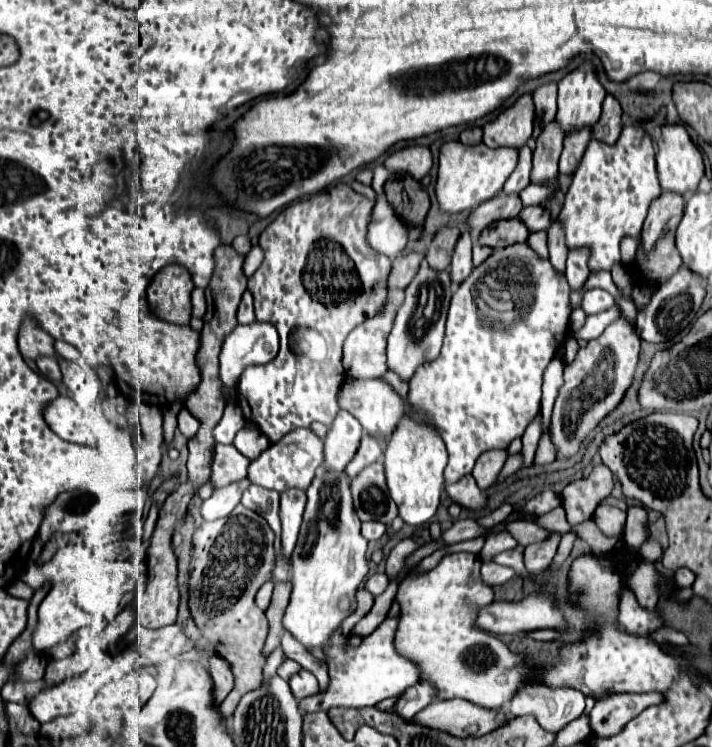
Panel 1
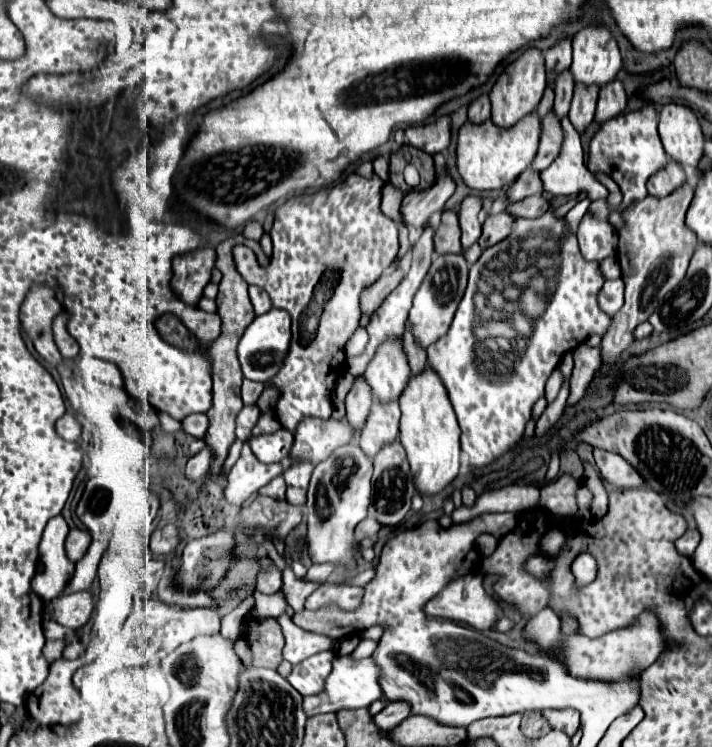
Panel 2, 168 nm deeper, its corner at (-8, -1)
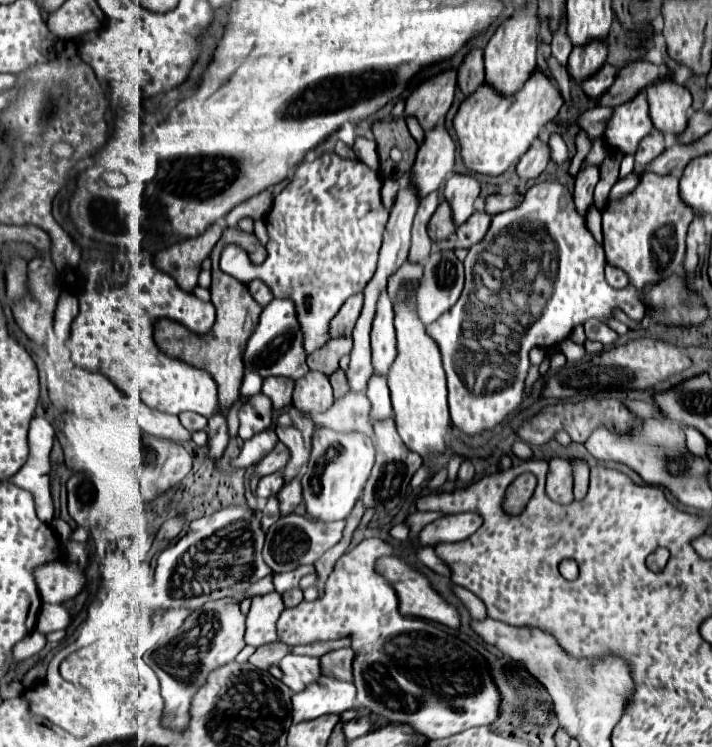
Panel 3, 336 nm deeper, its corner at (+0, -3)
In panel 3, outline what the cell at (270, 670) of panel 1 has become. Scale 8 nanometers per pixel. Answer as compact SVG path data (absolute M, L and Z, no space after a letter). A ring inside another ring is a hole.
M277 591L259 595L251 599L251 609L247 615L247 631L245 631L245 643L254 647L263 643L281 641L277 635L277 619L281 611L285 609L281 595Z

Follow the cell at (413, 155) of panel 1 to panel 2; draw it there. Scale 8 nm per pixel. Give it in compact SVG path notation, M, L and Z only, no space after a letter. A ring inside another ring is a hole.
M441 115L439 119L435 119L435 123L405 129L405 141L423 149L429 155L449 147L449 137L451 137L451 115Z

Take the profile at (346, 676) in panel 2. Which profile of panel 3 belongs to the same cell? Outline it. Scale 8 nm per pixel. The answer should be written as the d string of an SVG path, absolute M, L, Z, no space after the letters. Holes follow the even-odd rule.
M321 675L315 683L291 697L293 723L317 719L327 713L341 715L343 711L355 707L355 699L357 689L351 681Z

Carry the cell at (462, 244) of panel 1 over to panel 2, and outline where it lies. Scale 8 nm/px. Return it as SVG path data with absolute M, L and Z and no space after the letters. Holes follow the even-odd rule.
M467 195L461 201L459 209L459 225L461 225L461 243L463 249L471 247L479 235L481 235L481 223L479 223L479 211L481 211L483 199L477 195Z

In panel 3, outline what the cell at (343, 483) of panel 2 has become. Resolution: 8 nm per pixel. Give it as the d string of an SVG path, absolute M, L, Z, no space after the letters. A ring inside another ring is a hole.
M329 429L315 431L311 459L307 463L305 475L301 477L303 501L309 517L323 523L347 519L357 499L361 497L363 485L371 473L373 463L375 449L371 437L361 433L337 433Z

